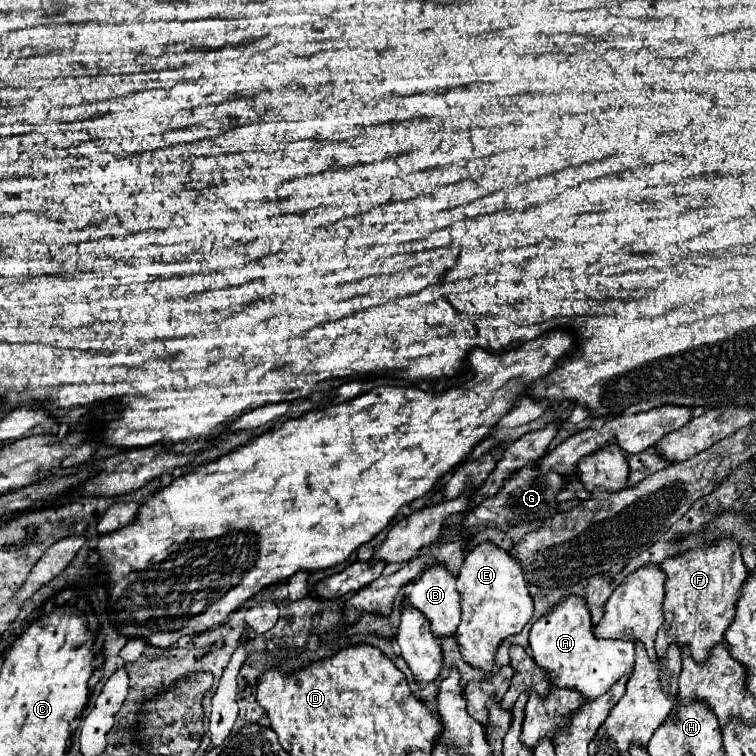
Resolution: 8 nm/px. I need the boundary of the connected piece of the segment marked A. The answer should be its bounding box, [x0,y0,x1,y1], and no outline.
[530,594,634,698]

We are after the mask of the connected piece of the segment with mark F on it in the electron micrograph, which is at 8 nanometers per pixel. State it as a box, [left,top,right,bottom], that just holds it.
[656,536,746,660]

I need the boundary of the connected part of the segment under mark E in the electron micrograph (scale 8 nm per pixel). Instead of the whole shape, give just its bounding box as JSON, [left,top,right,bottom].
[456,542,534,670]

